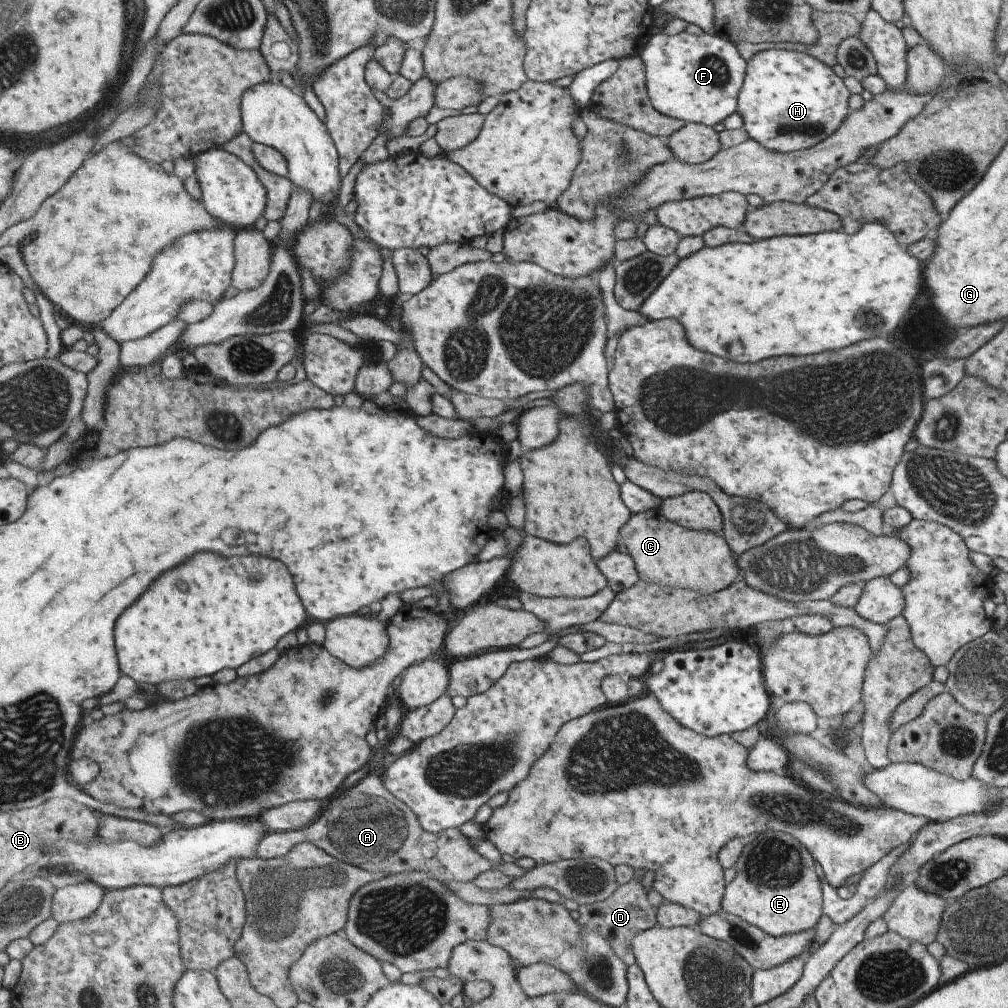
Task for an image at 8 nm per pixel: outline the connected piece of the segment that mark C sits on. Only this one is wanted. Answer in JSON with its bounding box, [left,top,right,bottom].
[623,508,737,595]

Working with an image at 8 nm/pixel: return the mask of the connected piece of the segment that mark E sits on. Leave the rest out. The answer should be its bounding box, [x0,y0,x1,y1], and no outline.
[722,829,822,936]

